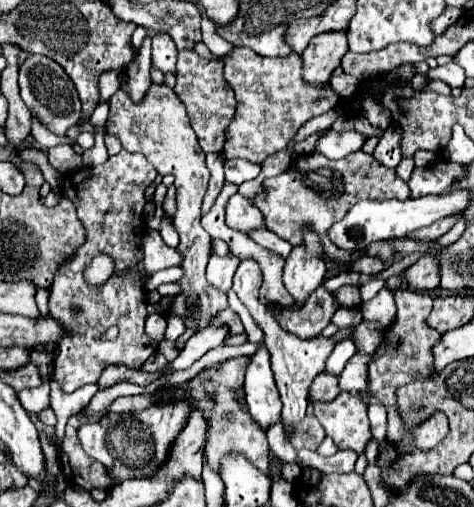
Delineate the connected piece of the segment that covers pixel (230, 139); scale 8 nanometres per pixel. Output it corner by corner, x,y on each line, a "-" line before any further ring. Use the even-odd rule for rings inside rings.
234,47
224,57
224,77
236,95
234,121
226,127
224,157
242,157
252,163
262,163
268,155
286,149
288,141
296,131
312,117
322,115
330,109
348,109
350,113
360,113
360,97
342,101
334,95
330,87
310,89
302,79
302,59
296,53
288,57
260,57
252,49

